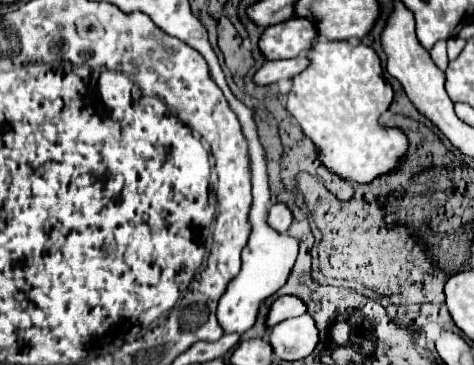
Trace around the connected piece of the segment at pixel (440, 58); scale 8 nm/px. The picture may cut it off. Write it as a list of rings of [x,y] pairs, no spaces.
[[[438,42],[432,50],[430,50],[430,56],[434,60],[434,64],[440,68],[440,70],[446,70],[448,66],[448,58],[446,58],[446,42]]]

